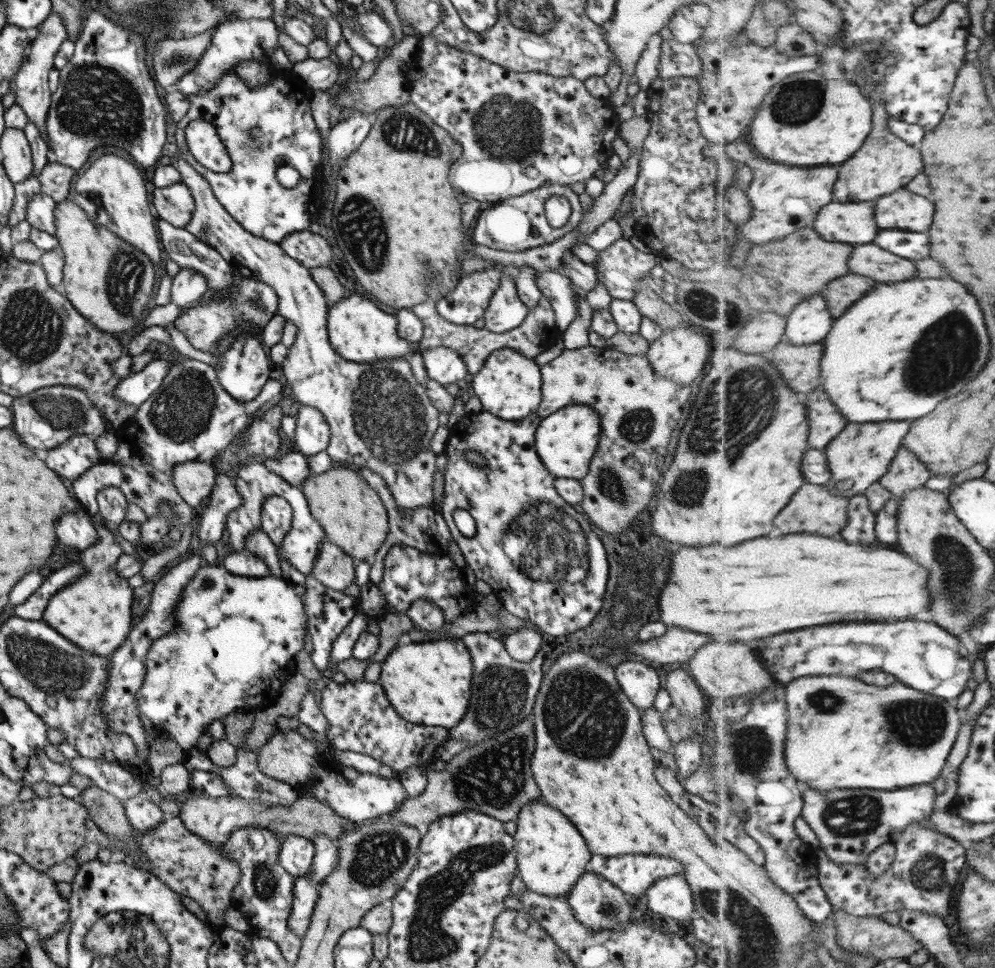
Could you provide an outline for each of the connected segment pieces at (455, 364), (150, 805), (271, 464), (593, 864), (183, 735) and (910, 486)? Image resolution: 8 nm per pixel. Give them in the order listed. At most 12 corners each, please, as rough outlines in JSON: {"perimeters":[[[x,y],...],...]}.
{"perimeters":[[[437,346],[418,350],[426,376],[456,383],[467,367],[455,351]],[[140,794],[122,807],[136,832],[151,832],[166,817]],[[290,451],[261,462],[285,482],[301,486],[311,475],[307,456]],[[639,854],[592,855],[585,870],[628,898],[682,873],[677,860]],[[202,564],[153,639],[137,713],[184,752],[274,699],[301,590]],[[903,445],[880,483],[901,497],[923,487],[933,472]]]}

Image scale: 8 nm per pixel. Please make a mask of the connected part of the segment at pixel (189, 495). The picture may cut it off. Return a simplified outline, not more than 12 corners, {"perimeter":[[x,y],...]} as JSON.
{"perimeter":[[179,462],[175,491],[190,507],[209,499],[212,462]]}

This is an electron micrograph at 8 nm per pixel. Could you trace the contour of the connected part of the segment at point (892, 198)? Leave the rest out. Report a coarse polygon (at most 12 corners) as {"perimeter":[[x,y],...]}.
{"perimeter":[[911,189],[877,200],[881,228],[925,233],[934,200]]}

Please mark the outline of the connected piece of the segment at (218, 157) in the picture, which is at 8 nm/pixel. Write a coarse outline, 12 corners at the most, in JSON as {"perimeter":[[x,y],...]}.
{"perimeter":[[189,121],[188,151],[211,171],[229,171],[231,160],[213,125]]}

